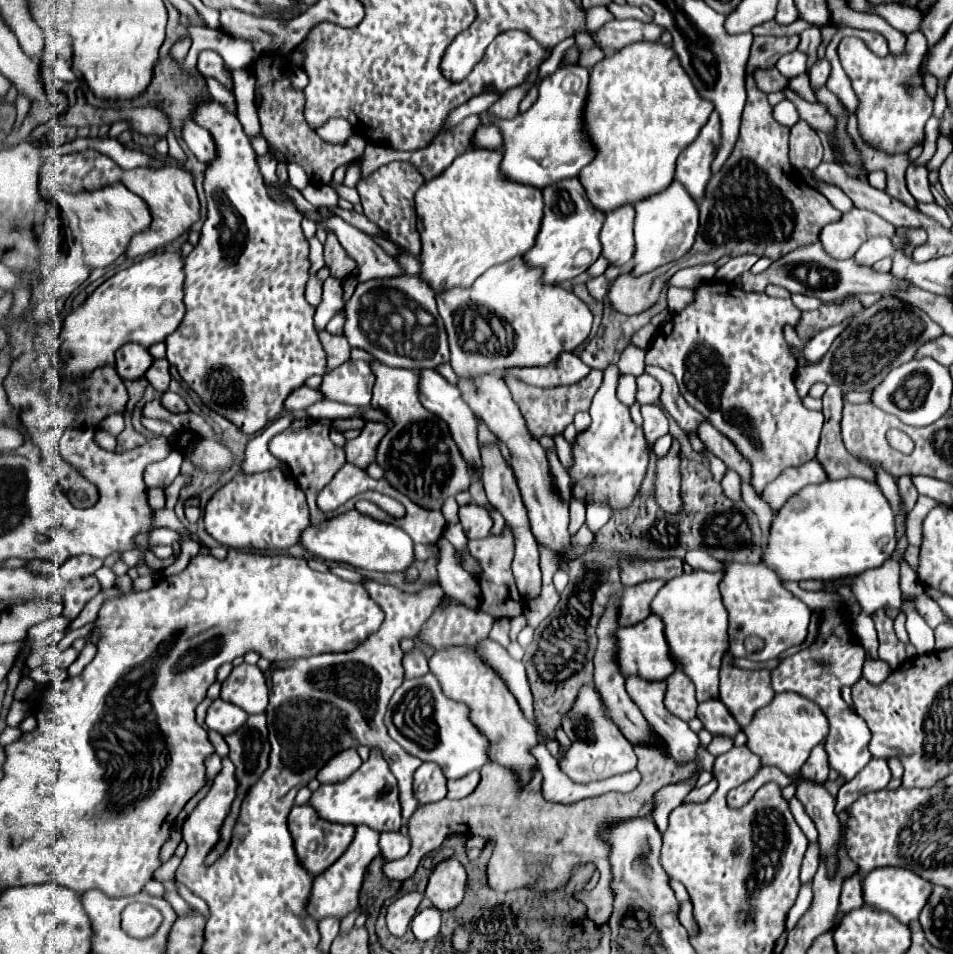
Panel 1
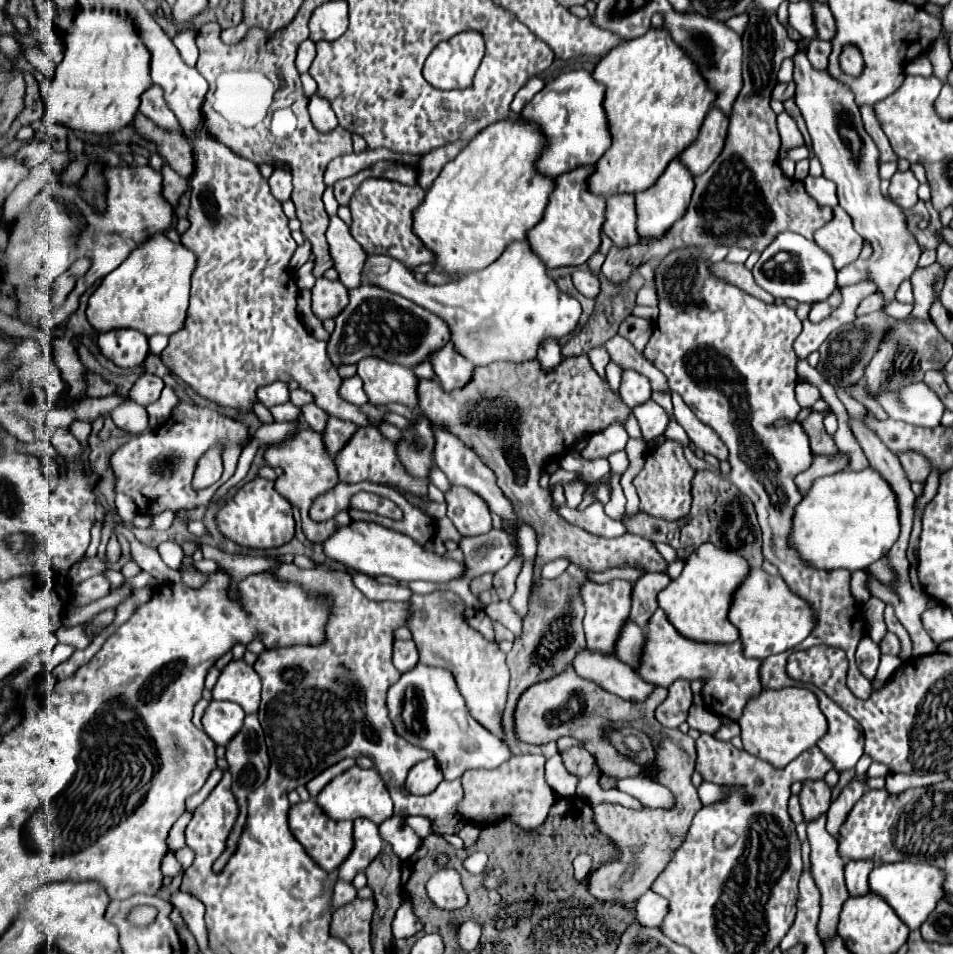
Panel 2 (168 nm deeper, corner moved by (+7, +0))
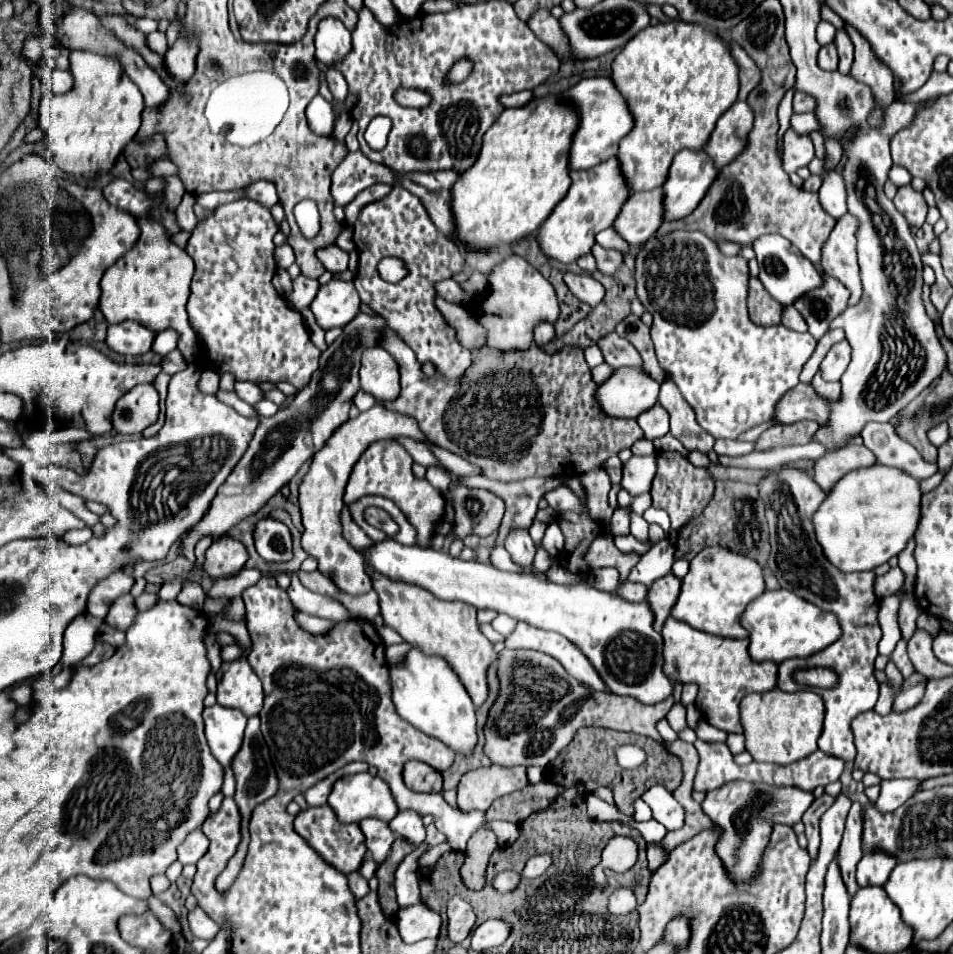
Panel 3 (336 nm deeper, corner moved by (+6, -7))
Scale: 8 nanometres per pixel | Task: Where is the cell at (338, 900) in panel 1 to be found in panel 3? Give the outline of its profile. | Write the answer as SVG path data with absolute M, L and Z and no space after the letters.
M363 819L359 823L363 835L365 835L365 845L367 845L367 855L375 863L383 863L383 859L389 855L391 845L395 841L395 835L391 835L391 829L387 823L379 819Z

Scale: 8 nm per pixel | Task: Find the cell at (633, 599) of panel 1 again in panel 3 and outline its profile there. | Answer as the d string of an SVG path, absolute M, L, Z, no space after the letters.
M665 575L661 579L657 579L649 591L647 591L647 603L655 615L653 621L653 629L661 631L665 619L669 617L669 611L673 607L673 603L677 601L679 595L679 587L681 587L681 579L677 579L675 575Z

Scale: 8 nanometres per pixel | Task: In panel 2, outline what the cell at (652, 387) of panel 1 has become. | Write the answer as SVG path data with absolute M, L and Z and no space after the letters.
M624 370L622 372L622 382L620 382L620 398L624 404L630 408L644 404L650 400L650 380L646 376L634 372L634 370Z

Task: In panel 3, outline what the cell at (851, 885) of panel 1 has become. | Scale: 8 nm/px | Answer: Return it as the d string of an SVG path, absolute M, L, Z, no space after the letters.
M863 855L863 859L857 863L857 883L859 887L871 887L871 885L883 885L891 873L891 867L895 867L895 859L887 859L887 855Z

